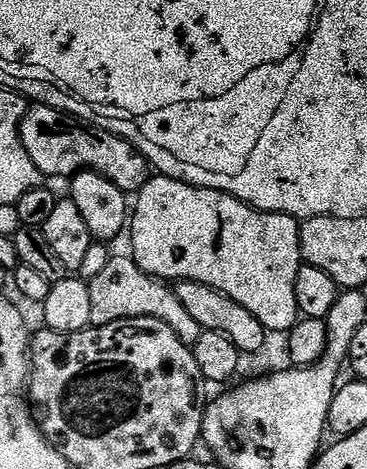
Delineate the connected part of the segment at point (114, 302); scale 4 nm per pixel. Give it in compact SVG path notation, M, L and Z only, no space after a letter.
M112 256L105 269L96 278L90 279L91 325L113 324L122 318L156 318L169 324L186 346L194 346L204 332L201 324L193 320L193 315L181 305L181 300L177 300L174 289L166 281L144 272L134 257L126 257Z

